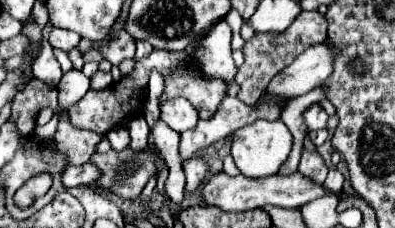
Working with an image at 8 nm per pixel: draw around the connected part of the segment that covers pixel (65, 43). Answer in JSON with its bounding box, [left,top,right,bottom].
[49,29,81,53]

